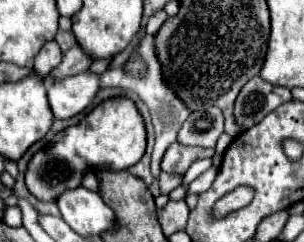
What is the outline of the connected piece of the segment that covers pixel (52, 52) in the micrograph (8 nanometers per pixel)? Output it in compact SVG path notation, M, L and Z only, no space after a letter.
M56 42L44 44L42 52L34 58L34 72L38 76L48 76L62 62L62 50Z

